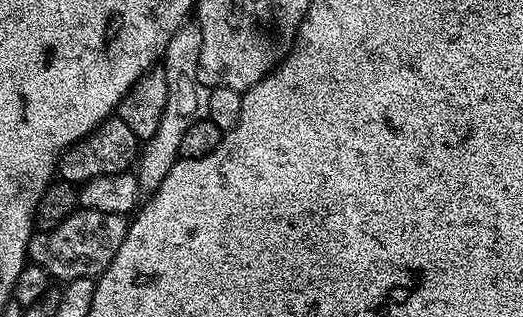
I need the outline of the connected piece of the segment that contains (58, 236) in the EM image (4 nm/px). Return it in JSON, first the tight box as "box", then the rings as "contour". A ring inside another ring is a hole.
{"box":[28,208,127,282],"contour":[[[78,208],[63,224],[50,230],[37,230],[29,240],[28,261],[34,266],[43,268],[50,279],[62,278],[65,282],[73,282],[76,278],[96,280],[115,260],[115,252],[119,252],[119,244],[123,244],[127,229],[127,218],[123,214],[99,212]]]}

